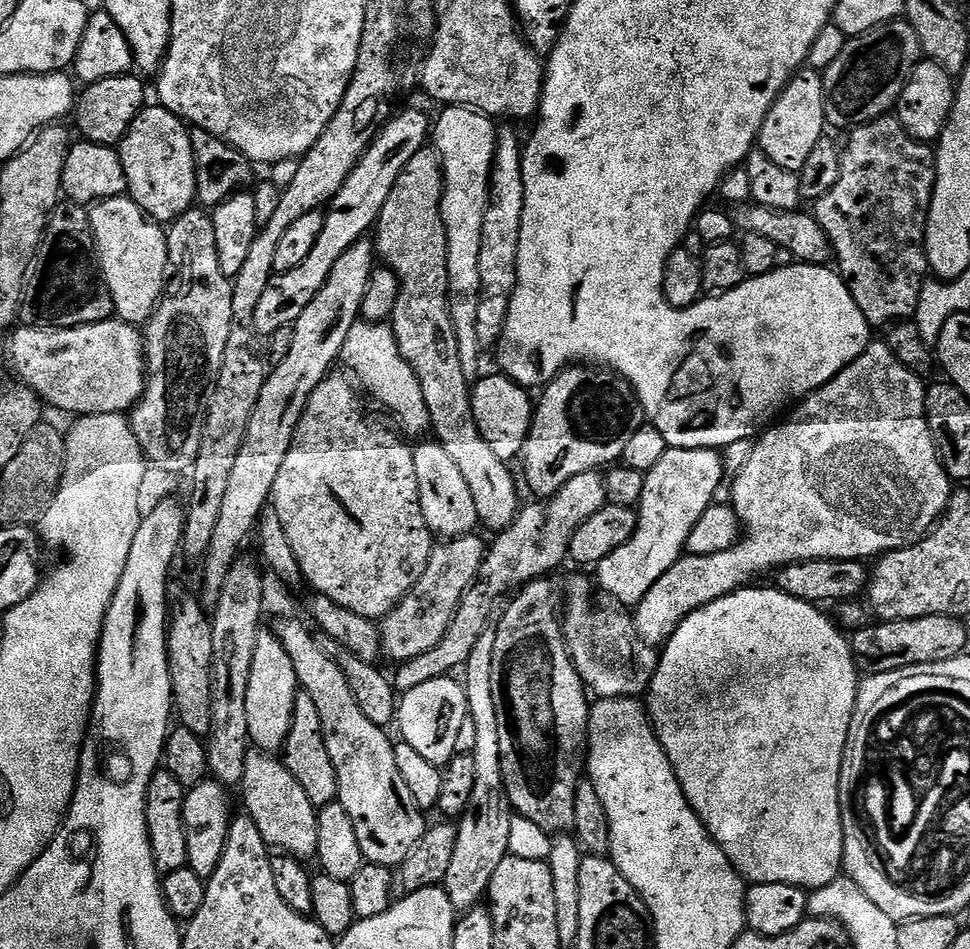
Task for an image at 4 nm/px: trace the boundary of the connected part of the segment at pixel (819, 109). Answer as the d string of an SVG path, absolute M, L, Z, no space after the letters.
M801 70L780 91L774 106L770 106L770 114L766 114L760 127L758 148L770 158L770 162L782 166L782 170L800 173L814 146L825 139L824 128L824 77L816 70Z

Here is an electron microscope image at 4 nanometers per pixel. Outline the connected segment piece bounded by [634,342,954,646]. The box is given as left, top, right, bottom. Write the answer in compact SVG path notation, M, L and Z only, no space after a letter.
M872 342L858 359L845 366L833 380L826 382L826 386L822 386L817 392L811 392L805 396L779 422L765 427L755 441L749 462L735 476L733 481L731 505L738 514L742 525L742 535L739 542L730 550L722 550L722 554L710 554L709 556L685 554L680 557L678 563L670 566L670 570L666 570L666 574L662 574L662 578L658 578L658 582L654 582L654 586L650 586L650 594L646 594L643 602L637 604L634 609L636 629L641 638L653 646L667 644L668 639L674 634L674 630L678 630L678 626L691 612L714 602L718 598L738 591L749 582L755 581L752 579L762 575L763 572L772 574L785 568L787 564L802 562L803 560L858 560L864 562L867 561L867 556L879 558L886 552L896 552L899 548L908 548L911 544L917 544L919 540L928 535L935 528L936 521L948 509L948 503L954 491L954 481L948 476L947 470L941 464L935 438L932 437L930 426L927 424L926 406L924 405L927 396L925 389L925 381L906 366L902 366L902 362L898 362L896 355L888 349L887 343L876 344L876 342Z

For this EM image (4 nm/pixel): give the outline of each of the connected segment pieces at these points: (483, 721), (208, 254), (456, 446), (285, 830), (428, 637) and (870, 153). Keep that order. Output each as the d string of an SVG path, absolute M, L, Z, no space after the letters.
M495 627L482 630L482 638L474 645L466 665L468 680L463 681L464 693L468 696L468 719L474 722L478 735L474 742L474 750L470 753L474 758L474 794L470 794L470 806L466 806L463 816L458 820L458 846L454 846L454 859L450 861L450 870L446 870L446 878L442 885L444 893L456 907L457 913L463 914L469 908L477 907L487 897L490 878L494 878L494 870L502 862L502 858L509 856L510 824L514 815L512 803L508 800L508 792L504 789L504 775L502 774L502 758L498 750L498 710L494 710L494 638Z
M193 206L186 214L182 214L177 220L172 221L166 235L168 237L168 267L173 273L180 272L180 281L173 288L171 285L170 294L165 295L160 303L156 305L155 312L153 312L146 327L143 329L144 355L146 357L144 397L132 409L130 419L134 434L142 446L149 465L156 467L157 464L164 472L187 473L191 469L193 462L198 458L198 446L202 442L202 430L204 429L204 413L208 411L212 395L216 389L216 383L218 382L218 374L222 370L222 358L226 354L226 338L230 338L230 330L232 329L232 280L226 274L222 274L222 270L218 266L218 241L214 239L214 222L207 211Z
M426 146L418 150L418 154L414 154L414 158L406 162L404 172L398 174L398 182L394 182L394 190L390 190L390 198L386 198L386 206L382 206L382 214L376 222L374 247L377 257L395 272L396 280L400 283L398 306L394 306L390 327L396 335L402 358L414 370L422 386L422 398L426 402L431 431L436 431L435 439L458 465L462 478L470 482L470 494L474 494L474 506L478 510L480 524L488 527L492 534L499 534L516 520L516 480L508 469L511 467L505 460L496 457L494 450L490 450L490 442L482 438L478 422L474 422L472 390L470 381L462 370L456 328L452 325L452 310L448 302L450 228L440 212L443 193L444 167L435 147Z
M249 751L244 771L244 808L246 815L258 826L262 838L273 849L296 857L301 862L311 861L318 850L318 809L306 798L306 790L298 786L298 778L290 774L283 759L272 754Z
M479 535L458 536L447 542L440 542L433 547L430 554L430 562L426 562L426 574L418 578L418 582L402 598L402 602L392 613L384 617L379 625L382 650L386 656L390 656L395 662L407 662L418 658L424 652L428 652L446 634L450 622L456 613L456 607L462 602L462 598L468 593L476 576L480 573L482 562L486 559L486 544L479 540Z
M895 115L879 116L877 120L871 120L865 124L851 129L847 133L848 141L842 144L840 154L840 173L838 174L838 182L834 182L834 186L828 193L815 201L814 215L816 221L822 226L822 230L826 230L826 234L832 243L835 263L838 265L840 277L844 279L844 284L850 290L850 294L854 298L854 302L858 302L858 310L862 310L862 314L866 318L869 326L876 324L884 324L883 326L891 326L897 322L908 322L913 319L918 310L918 298L922 294L924 285L930 276L928 267L928 255L924 249L924 239L926 238L926 230L928 229L928 211L932 205L932 195L936 189L936 154L935 151L925 141L916 140L901 126Z

